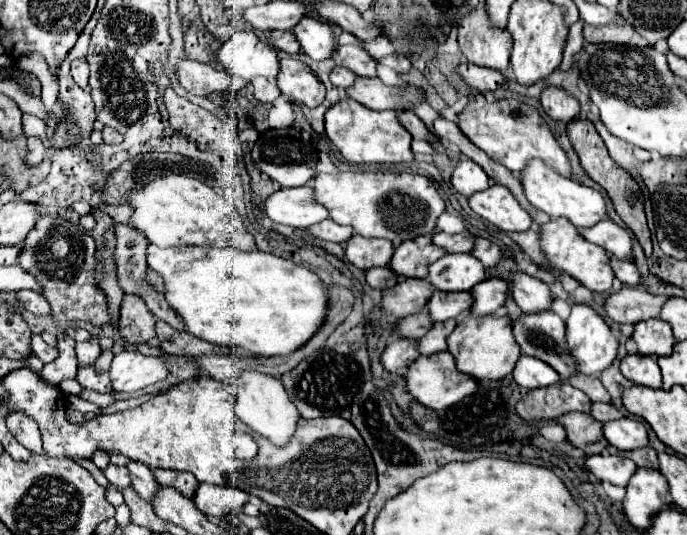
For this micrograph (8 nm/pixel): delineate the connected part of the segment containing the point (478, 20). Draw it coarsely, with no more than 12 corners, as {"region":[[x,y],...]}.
{"region":[[485,6],[459,22],[463,56],[513,78],[509,30],[495,28]]}

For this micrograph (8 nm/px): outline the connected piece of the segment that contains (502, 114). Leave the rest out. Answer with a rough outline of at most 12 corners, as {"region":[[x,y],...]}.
{"region":[[475,96],[459,128],[491,160],[521,172],[541,158],[571,176],[539,110]]}

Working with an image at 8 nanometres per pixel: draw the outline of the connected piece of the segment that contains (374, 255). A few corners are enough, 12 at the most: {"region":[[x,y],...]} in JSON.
{"region":[[355,234],[345,256],[353,266],[369,270],[387,266],[393,244],[383,238]]}

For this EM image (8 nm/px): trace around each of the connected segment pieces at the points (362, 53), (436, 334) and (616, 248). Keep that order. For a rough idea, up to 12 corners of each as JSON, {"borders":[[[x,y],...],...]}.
{"borders":[[[343,46],[337,54],[357,76],[377,76],[377,60],[363,46]],[[453,318],[435,322],[419,340],[425,356],[447,350],[447,336],[455,330]],[[613,220],[581,236],[619,260],[631,260],[631,236]]]}

